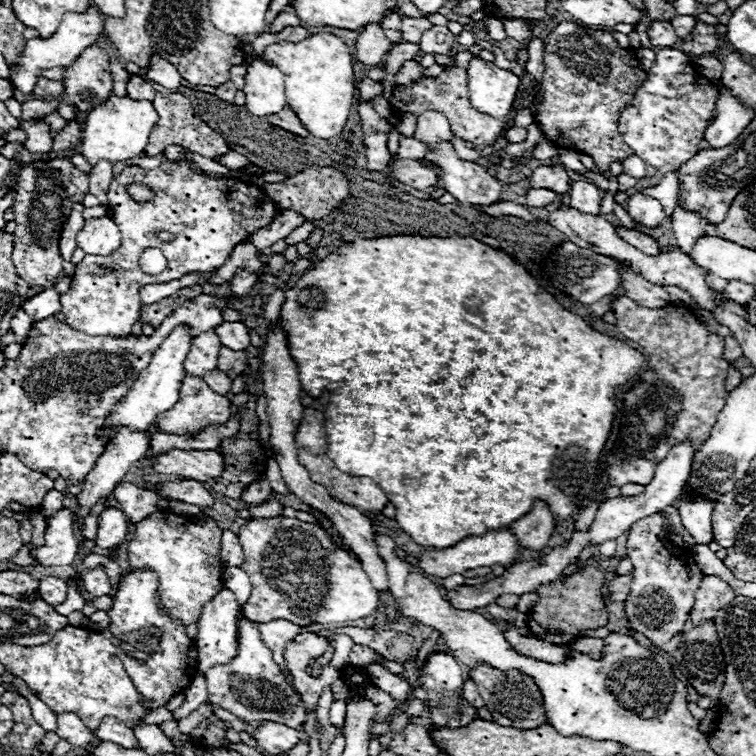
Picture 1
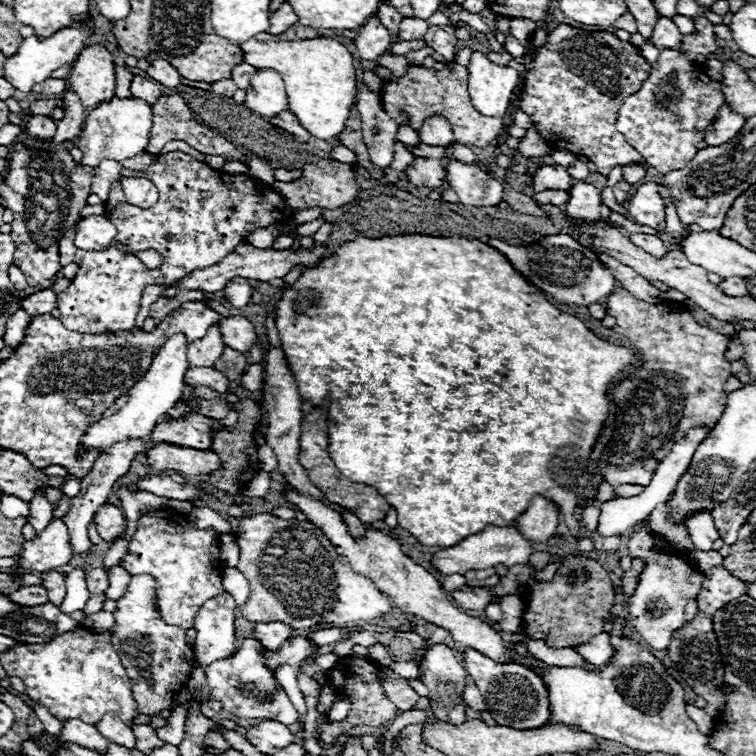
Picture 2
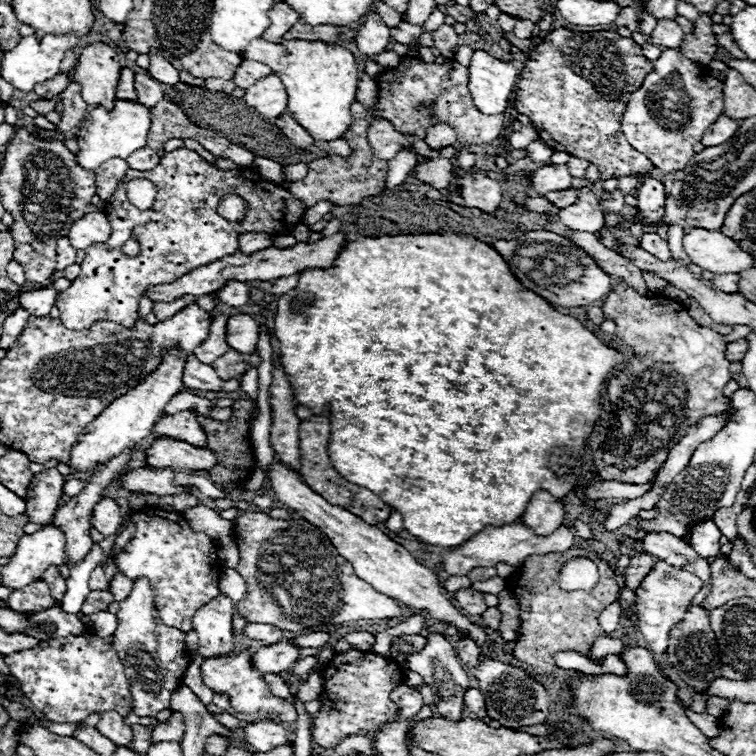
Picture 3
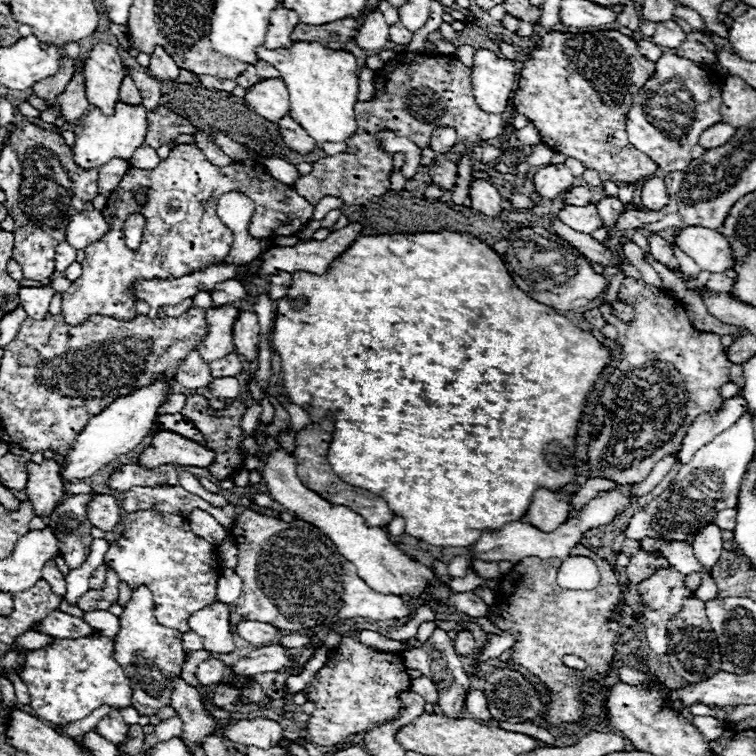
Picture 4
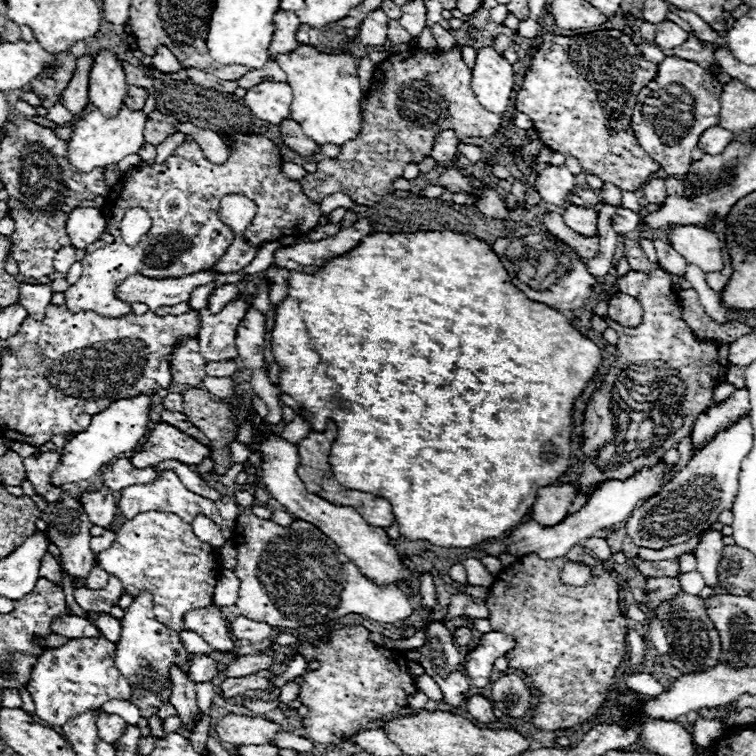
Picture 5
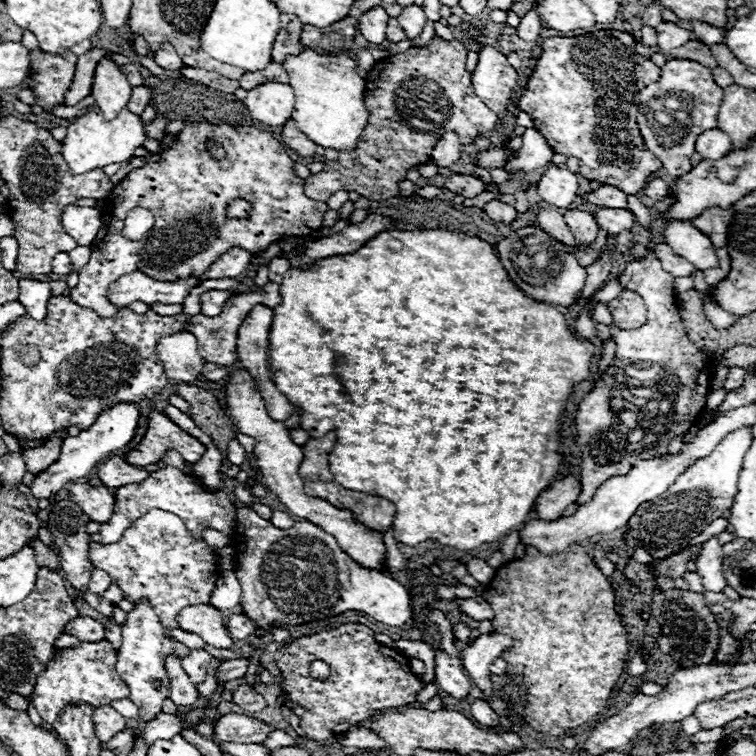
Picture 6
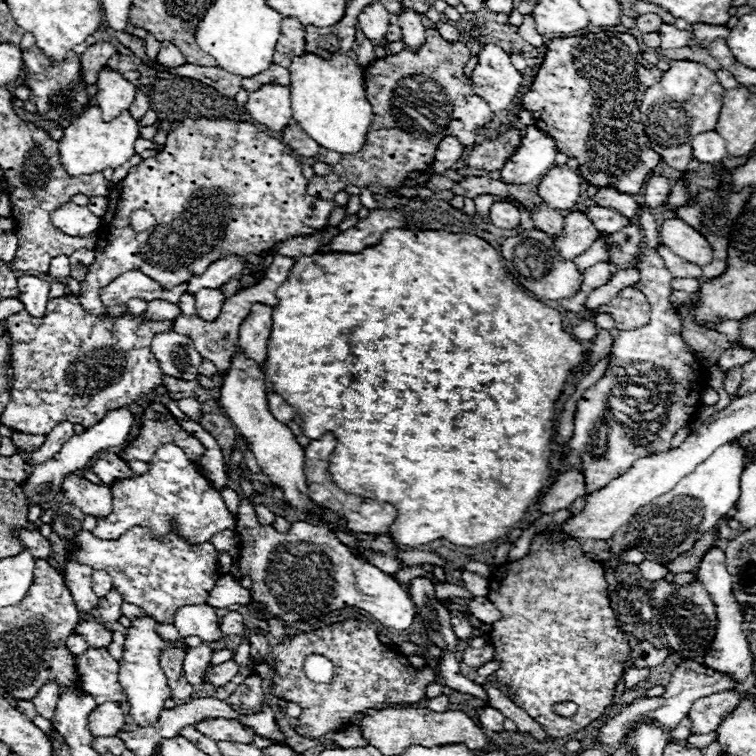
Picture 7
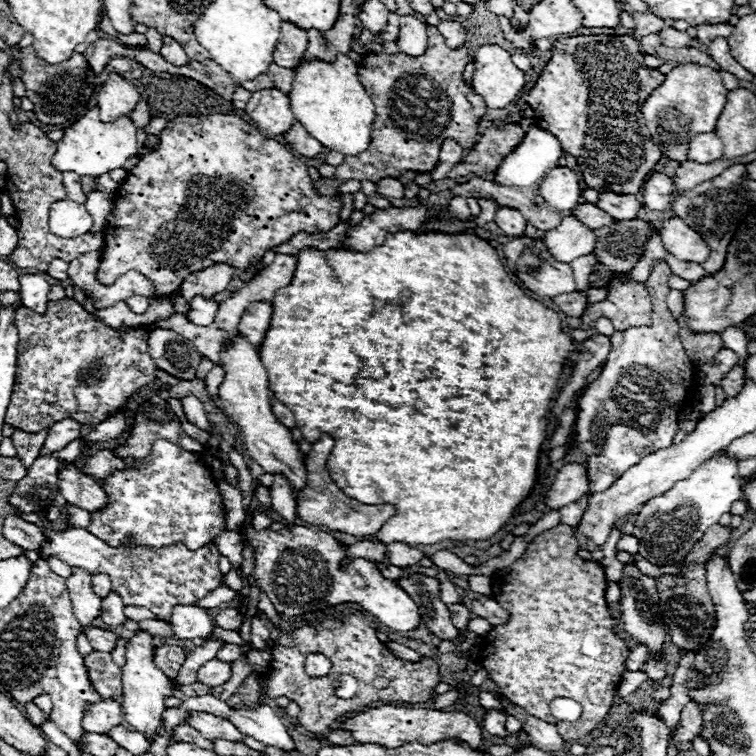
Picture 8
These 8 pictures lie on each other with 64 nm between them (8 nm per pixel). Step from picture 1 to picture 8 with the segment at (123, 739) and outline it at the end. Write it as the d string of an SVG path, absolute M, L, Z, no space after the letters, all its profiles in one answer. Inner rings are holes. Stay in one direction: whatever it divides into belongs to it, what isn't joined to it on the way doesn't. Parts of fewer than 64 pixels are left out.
M100 700L98 704L90 704L90 708L86 708L86 714L82 718L82 728L86 732L106 734L110 728L122 724L122 720L124 720L124 712L120 702Z

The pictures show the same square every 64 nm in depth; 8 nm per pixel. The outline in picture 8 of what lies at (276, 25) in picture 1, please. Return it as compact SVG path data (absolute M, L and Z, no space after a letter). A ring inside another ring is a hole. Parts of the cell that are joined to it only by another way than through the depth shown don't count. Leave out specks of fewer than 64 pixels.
M282 22L280 38L274 50L274 62L284 68L296 66L308 48L308 36L304 30L296 28L292 22Z

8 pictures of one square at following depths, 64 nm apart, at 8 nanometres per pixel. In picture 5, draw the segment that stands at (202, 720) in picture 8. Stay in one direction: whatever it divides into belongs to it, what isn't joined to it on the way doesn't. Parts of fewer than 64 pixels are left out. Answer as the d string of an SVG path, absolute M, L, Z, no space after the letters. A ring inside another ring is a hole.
M228 714L216 722L216 734L222 742L244 746L244 744L268 744L274 734L280 730L278 724L258 718L258 716L242 716Z

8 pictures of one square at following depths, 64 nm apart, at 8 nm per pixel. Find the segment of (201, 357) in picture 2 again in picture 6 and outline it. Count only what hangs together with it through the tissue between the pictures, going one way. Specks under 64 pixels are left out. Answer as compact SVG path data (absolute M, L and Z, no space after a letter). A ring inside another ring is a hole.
M276 256L270 262L270 266L268 266L268 270L270 270L268 280L270 282L264 288L258 288L256 292L248 292L248 294L234 294L234 296L230 296L230 300L224 304L222 312L216 318L206 318L202 314L190 318L188 332L196 336L196 340L198 340L198 352L200 352L200 356L206 362L214 362L218 366L232 366L238 360L238 354L236 354L236 338L238 338L238 328L240 328L242 320L248 316L248 312L256 304L264 304L268 308L274 308L280 302L278 288L280 288L280 282L282 282L284 274L288 272L288 268L290 268L290 262L286 258L282 258L282 256Z

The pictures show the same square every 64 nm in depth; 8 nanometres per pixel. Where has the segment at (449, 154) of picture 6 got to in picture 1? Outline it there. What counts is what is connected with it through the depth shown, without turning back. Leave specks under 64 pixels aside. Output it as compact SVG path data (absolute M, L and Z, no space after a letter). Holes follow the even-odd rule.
M424 112L418 118L418 126L416 126L416 138L424 144L436 144L442 140L452 140L452 132L450 132L450 124L446 120L446 116L442 116L440 112Z

